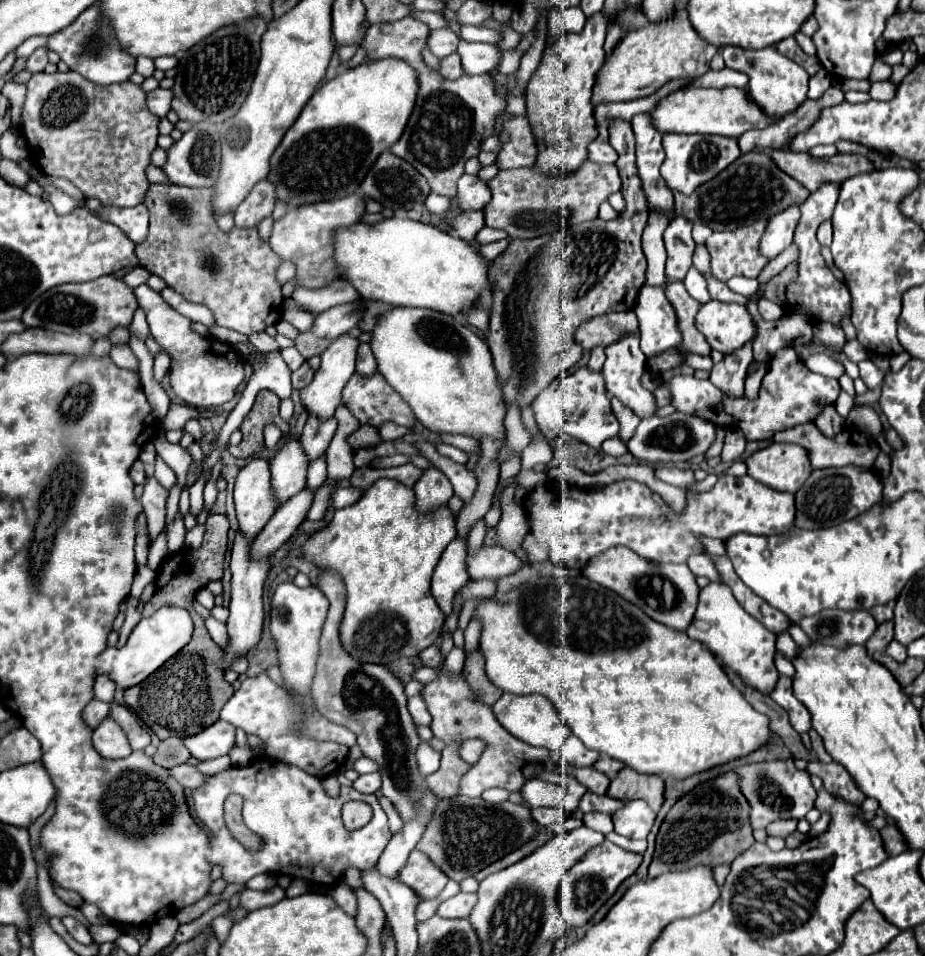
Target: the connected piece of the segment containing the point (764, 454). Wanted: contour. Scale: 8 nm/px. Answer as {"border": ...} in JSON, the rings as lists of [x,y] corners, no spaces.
{"border":[[[770,444],[744,462],[748,476],[780,492],[796,492],[812,472],[806,450],[796,444]]]}

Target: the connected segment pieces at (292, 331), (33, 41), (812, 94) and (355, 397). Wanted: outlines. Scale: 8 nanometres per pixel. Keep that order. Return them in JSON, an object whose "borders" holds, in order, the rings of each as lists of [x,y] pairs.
{"borders":[[[[281,319],[280,321],[278,321],[275,327],[279,334],[292,340],[294,340],[294,338],[296,338],[296,336],[300,334],[300,332],[285,319]]],[[[40,36],[40,38],[28,38],[26,42],[22,42],[16,48],[16,58],[28,58],[38,46],[46,46],[46,38],[44,36]]],[[[820,70],[818,74],[814,74],[812,78],[810,78],[810,90],[808,90],[808,98],[820,98],[822,94],[824,94],[824,90],[828,88],[832,84],[832,80],[830,80],[830,74],[826,72],[826,70]]],[[[354,374],[344,388],[342,404],[360,420],[360,424],[380,426],[386,420],[412,428],[416,418],[402,396],[390,388],[382,374],[360,378]]]]}

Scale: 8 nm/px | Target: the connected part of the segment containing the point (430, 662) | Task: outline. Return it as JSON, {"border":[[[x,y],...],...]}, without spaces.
{"border":[[[432,644],[432,646],[428,646],[424,652],[420,652],[420,662],[422,662],[424,666],[438,668],[438,664],[442,664],[442,652],[440,652],[438,644]]]}

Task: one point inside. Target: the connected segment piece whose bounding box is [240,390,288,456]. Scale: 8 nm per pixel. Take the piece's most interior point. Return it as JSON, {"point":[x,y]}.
{"point":[265,410]}

